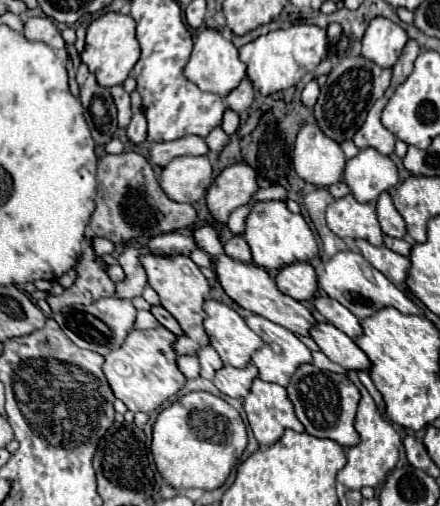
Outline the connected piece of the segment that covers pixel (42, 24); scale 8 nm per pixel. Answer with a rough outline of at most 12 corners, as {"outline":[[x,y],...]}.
{"outline":[[46,16],[28,18],[24,36],[58,50],[66,46]]}

